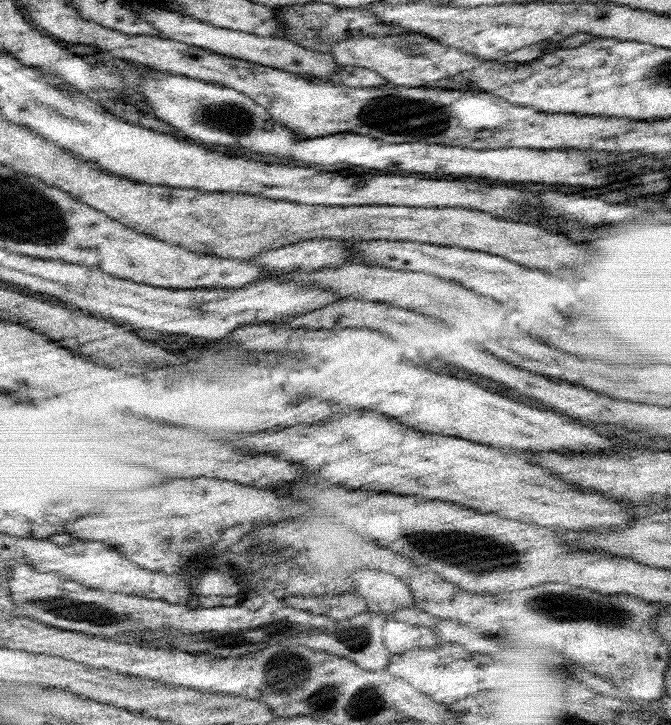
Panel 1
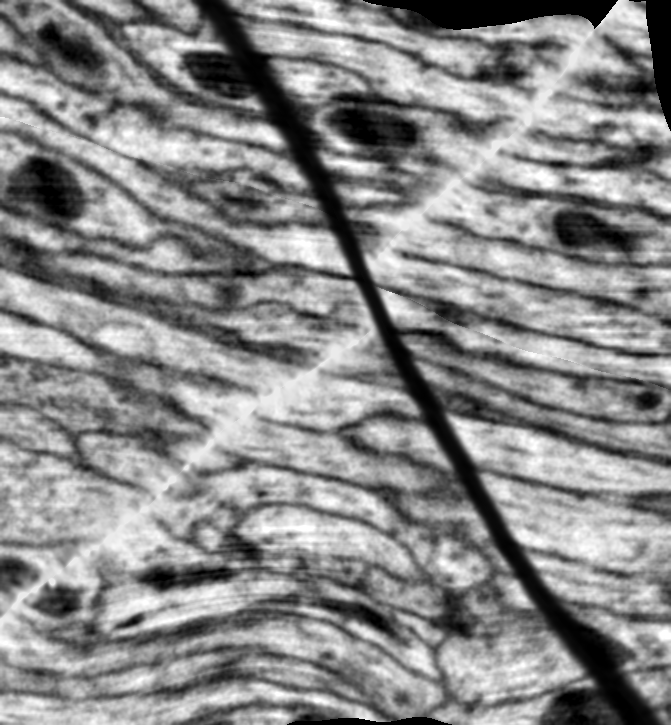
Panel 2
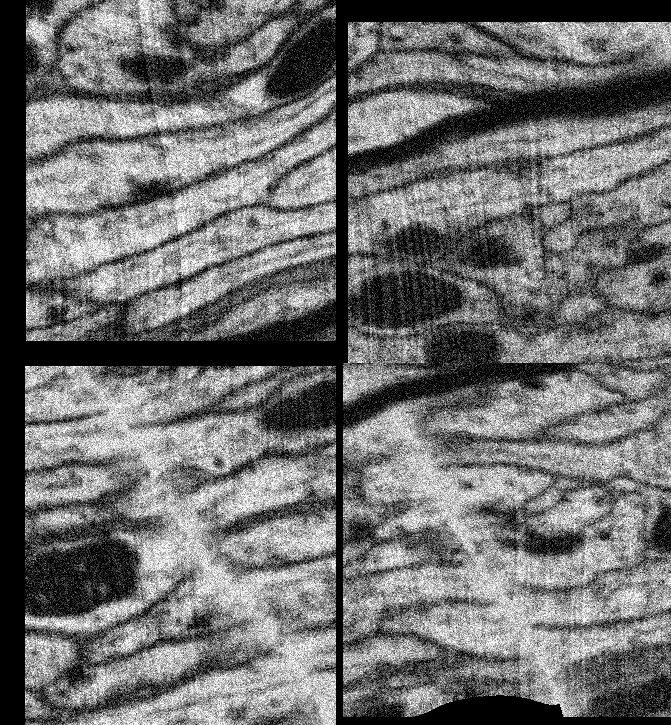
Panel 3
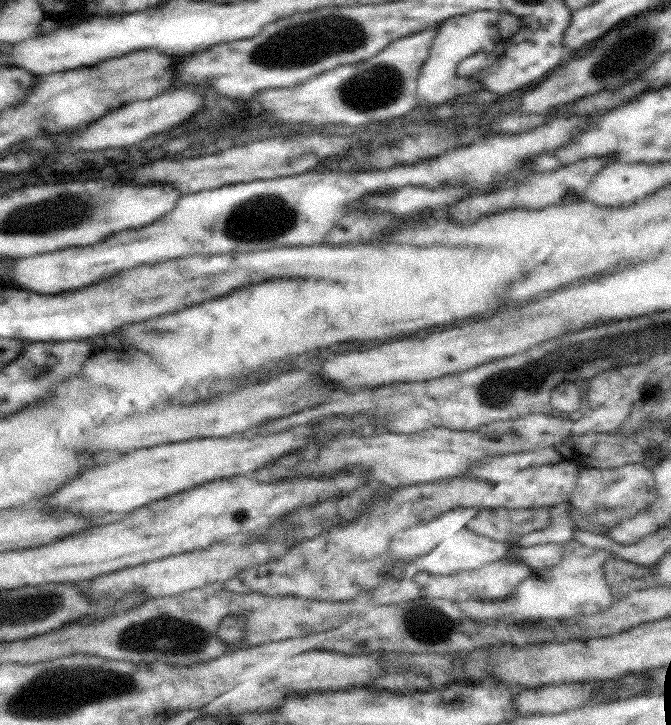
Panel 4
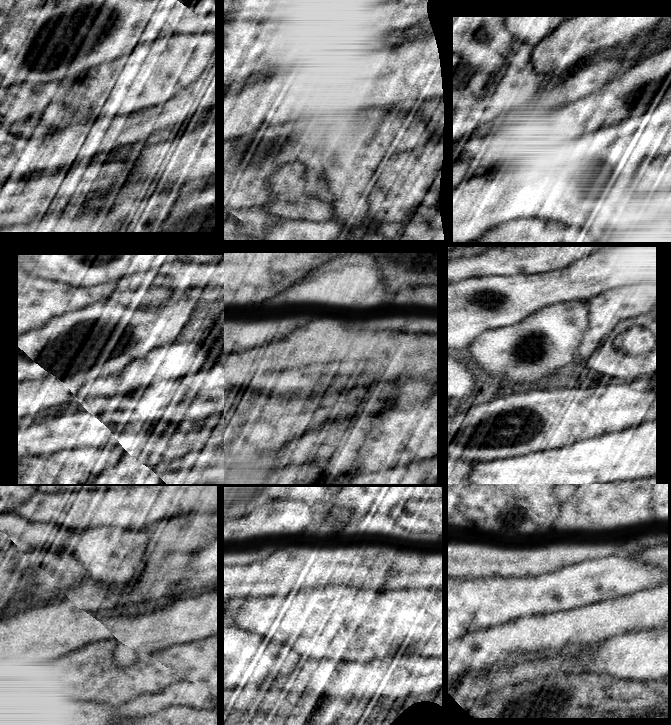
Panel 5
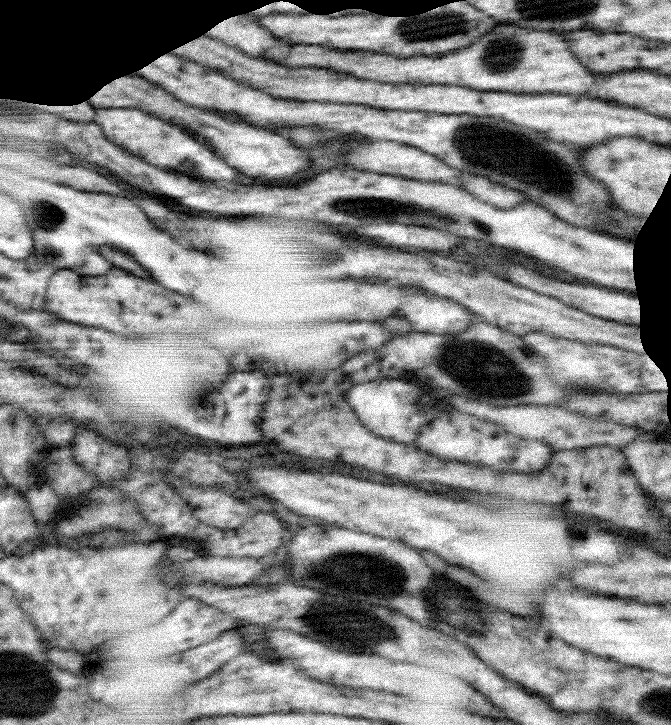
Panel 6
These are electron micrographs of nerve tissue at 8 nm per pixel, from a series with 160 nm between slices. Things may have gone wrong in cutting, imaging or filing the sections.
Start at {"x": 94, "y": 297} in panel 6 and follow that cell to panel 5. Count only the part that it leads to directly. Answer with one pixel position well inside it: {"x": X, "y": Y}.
{"x": 535, "y": 236}

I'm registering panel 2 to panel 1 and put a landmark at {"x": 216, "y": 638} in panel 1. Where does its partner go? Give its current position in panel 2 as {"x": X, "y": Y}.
{"x": 237, "y": 601}

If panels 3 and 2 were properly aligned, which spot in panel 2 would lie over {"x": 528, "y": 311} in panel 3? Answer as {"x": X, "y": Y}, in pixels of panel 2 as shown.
{"x": 516, "y": 689}

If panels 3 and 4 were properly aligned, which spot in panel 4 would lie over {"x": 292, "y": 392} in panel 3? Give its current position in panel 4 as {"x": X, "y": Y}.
{"x": 288, "y": 30}

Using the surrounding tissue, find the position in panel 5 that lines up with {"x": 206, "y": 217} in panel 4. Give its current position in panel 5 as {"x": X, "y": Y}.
{"x": 134, "y": 471}

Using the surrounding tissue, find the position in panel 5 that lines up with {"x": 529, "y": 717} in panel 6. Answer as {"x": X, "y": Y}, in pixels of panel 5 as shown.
{"x": 248, "y": 333}

